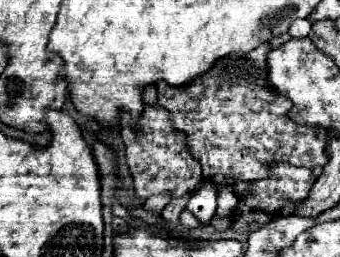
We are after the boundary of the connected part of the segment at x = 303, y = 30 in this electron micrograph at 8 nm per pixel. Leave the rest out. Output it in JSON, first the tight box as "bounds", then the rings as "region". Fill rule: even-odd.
{"bounds":[288,18,312,38],"region":[[[308,18],[298,19],[291,24],[288,32],[293,38],[304,38],[310,33],[311,26],[312,23]]]}

